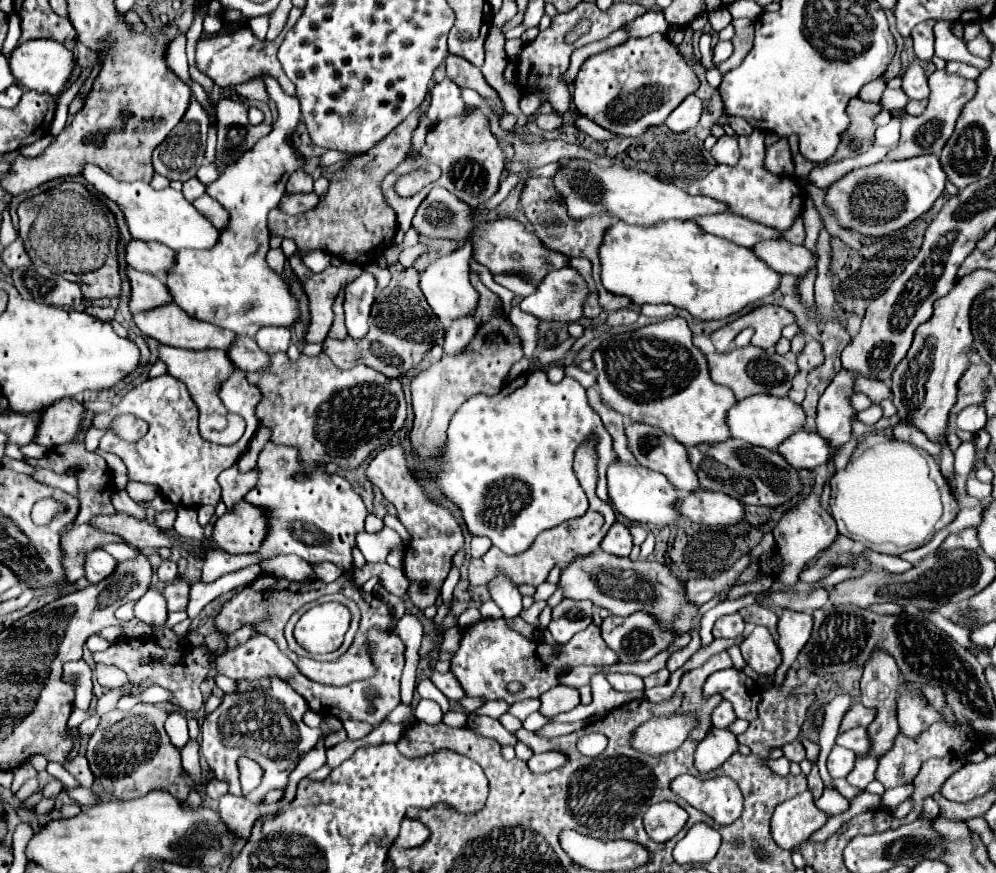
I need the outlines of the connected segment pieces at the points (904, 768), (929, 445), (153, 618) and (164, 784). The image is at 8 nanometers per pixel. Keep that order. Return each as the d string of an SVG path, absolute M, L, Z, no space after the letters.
M933 724L927 732L923 732L923 736L919 736L915 740L899 734L895 738L893 748L885 756L879 758L879 770L875 774L875 780L879 780L885 788L905 786L905 784L913 782L915 774L919 772L919 768L925 760L941 758L941 756L947 756L947 754L965 754L965 752L969 752L977 746L979 746L977 734L973 732L971 726L965 726L965 724L959 724L957 728L951 728L949 724Z
M903 422L895 424L895 426L893 426L893 436L895 436L897 440L905 440L905 442L911 442L911 444L927 450L937 462L941 460L941 444L929 440L919 428L915 428L915 426L911 426L911 424L907 424L907 422L905 422L905 424L903 424Z
M151 588L145 596L141 596L133 606L135 618L147 624L161 624L167 618L167 606L163 604L163 598L159 596L159 590Z
M137 704L133 710L111 710L101 716L95 734L87 744L87 760L93 774L103 774L103 790L123 800L135 800L151 790L167 790L179 802L187 798L193 788L193 780L185 774L177 748L169 742L163 728L167 712L157 706Z

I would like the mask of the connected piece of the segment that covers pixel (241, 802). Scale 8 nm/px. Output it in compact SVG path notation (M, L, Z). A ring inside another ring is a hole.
M225 794L219 800L219 816L237 840L247 840L255 820L261 818L261 816L277 813L278 806L279 804L251 804L251 800L247 800L245 796L237 798L237 796Z

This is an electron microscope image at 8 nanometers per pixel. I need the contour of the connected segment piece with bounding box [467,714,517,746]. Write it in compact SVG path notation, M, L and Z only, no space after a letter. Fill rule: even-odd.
M469 714L469 720L467 720L467 726L473 728L477 734L485 736L485 738L493 738L497 740L499 744L515 744L517 738L515 734L507 732L495 718L487 718L487 716L475 716L475 714Z

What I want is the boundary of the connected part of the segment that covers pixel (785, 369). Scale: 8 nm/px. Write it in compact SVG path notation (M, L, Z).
M751 344L745 348L735 348L733 352L727 352L727 354L709 354L707 360L709 360L711 378L721 386L731 388L737 400L743 400L751 394L771 394L771 396L783 398L789 394L793 376L799 372L795 360L791 358L787 360L787 356L765 352Z

